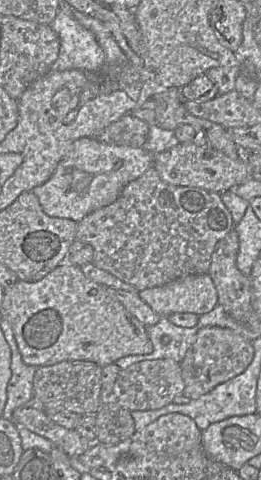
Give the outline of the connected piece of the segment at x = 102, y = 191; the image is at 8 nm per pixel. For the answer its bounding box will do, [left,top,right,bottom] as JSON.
[31,137,154,222]

